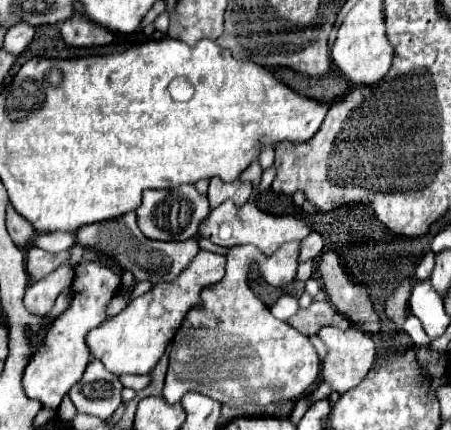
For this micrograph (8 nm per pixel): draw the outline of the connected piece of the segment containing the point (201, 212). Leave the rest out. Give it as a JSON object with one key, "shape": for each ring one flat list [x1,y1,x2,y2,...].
{"shape":[[181,185,177,189,161,189,161,191,145,191,141,207,137,209,137,223,141,233,147,239,159,241,185,241,197,235,199,223,209,215,211,207,207,197,201,197,193,185]]}

